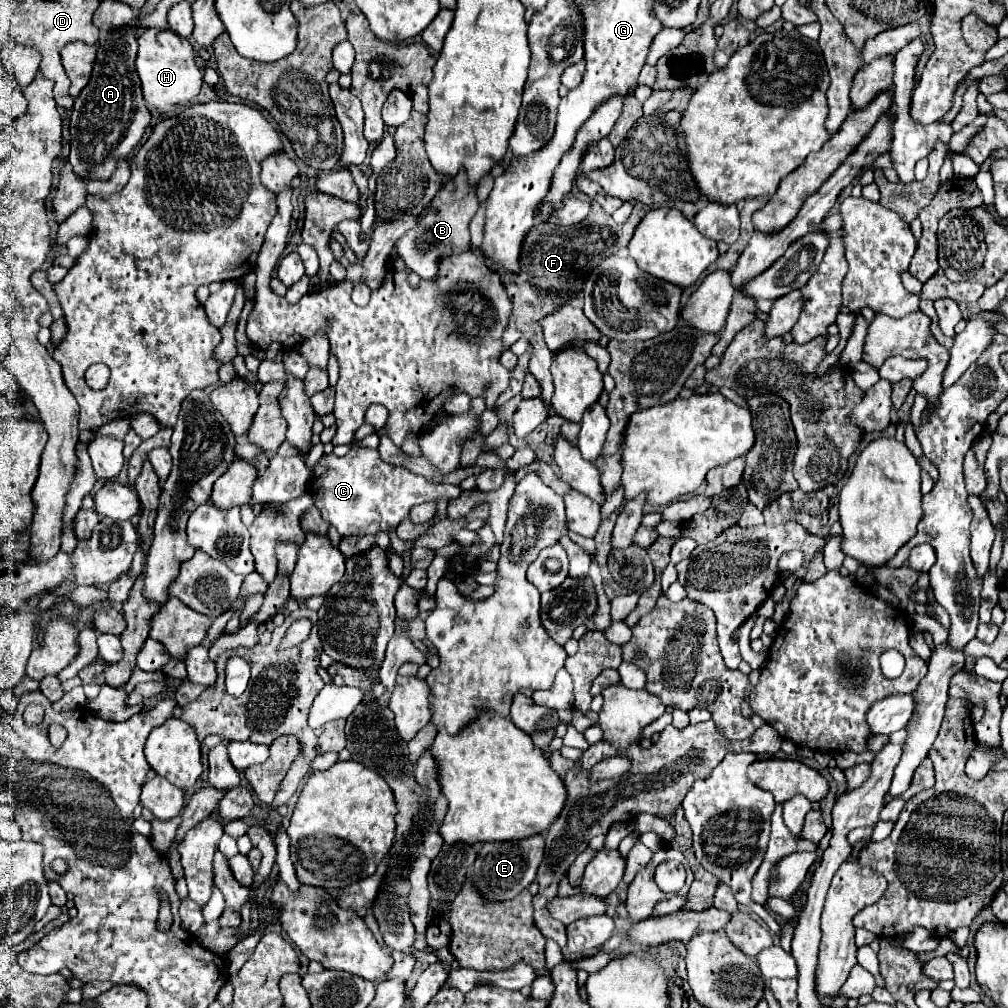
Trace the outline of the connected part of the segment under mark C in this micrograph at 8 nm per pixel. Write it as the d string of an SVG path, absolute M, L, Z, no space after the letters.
M354 448L346 456L324 454L312 470L310 490L314 496L314 506L320 510L322 518L340 532L340 536L390 530L408 516L412 506L436 500L440 496L454 500L462 494L458 486L432 484L424 476L412 474L404 466L386 464L380 460L378 452L370 448Z

